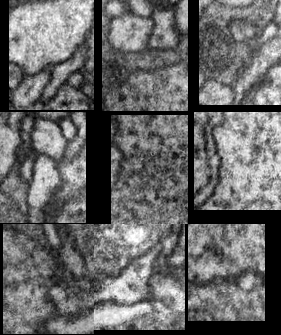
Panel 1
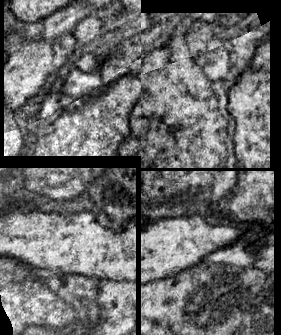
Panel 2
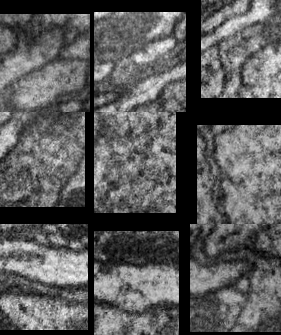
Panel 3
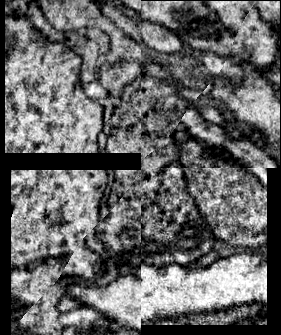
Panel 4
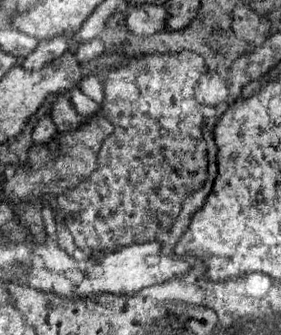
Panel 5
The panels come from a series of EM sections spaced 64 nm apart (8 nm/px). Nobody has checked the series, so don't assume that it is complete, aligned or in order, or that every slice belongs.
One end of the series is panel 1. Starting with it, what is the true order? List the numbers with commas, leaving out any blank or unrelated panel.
1, 5, 2, 4, 3

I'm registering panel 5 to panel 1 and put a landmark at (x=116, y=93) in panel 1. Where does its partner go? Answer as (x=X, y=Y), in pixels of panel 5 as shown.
(x=120, y=72)

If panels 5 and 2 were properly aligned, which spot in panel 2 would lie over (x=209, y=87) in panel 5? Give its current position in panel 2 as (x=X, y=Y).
(x=219, y=61)

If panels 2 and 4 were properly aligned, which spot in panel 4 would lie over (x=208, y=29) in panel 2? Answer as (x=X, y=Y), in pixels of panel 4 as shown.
(x=89, y=32)

